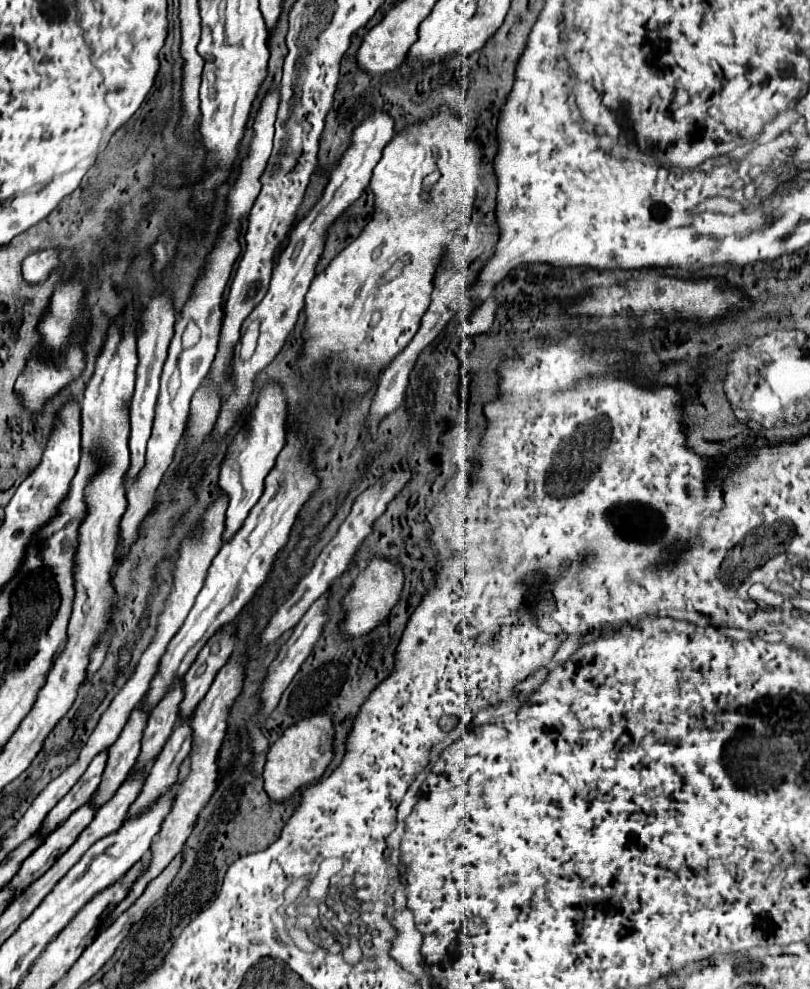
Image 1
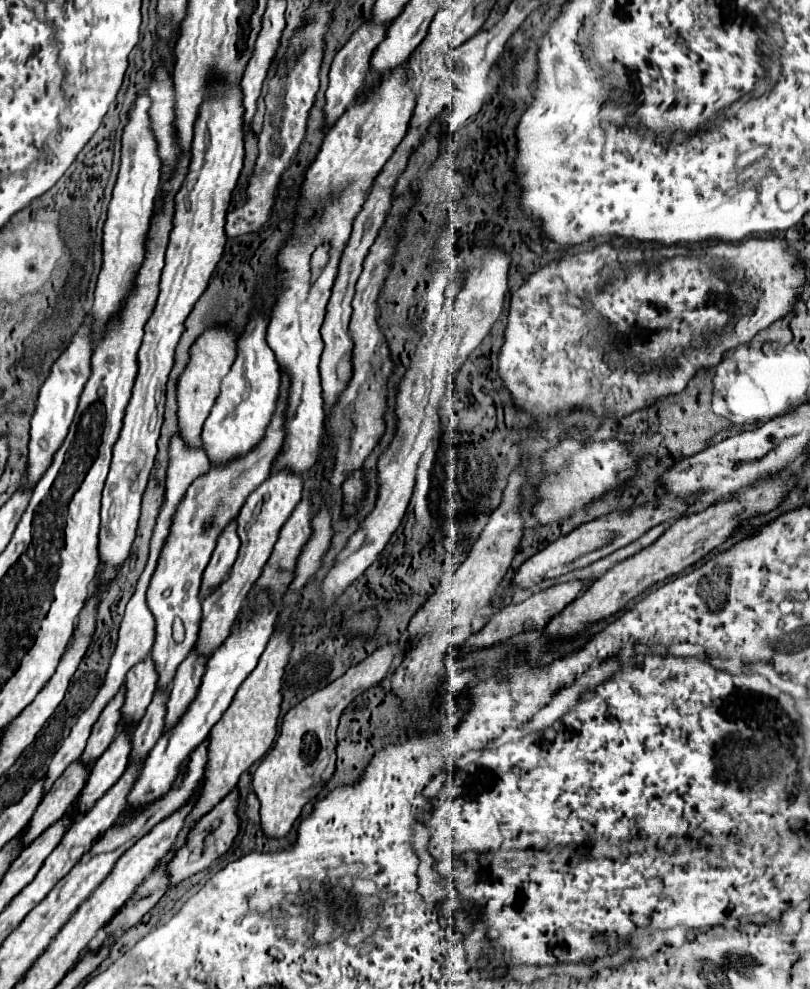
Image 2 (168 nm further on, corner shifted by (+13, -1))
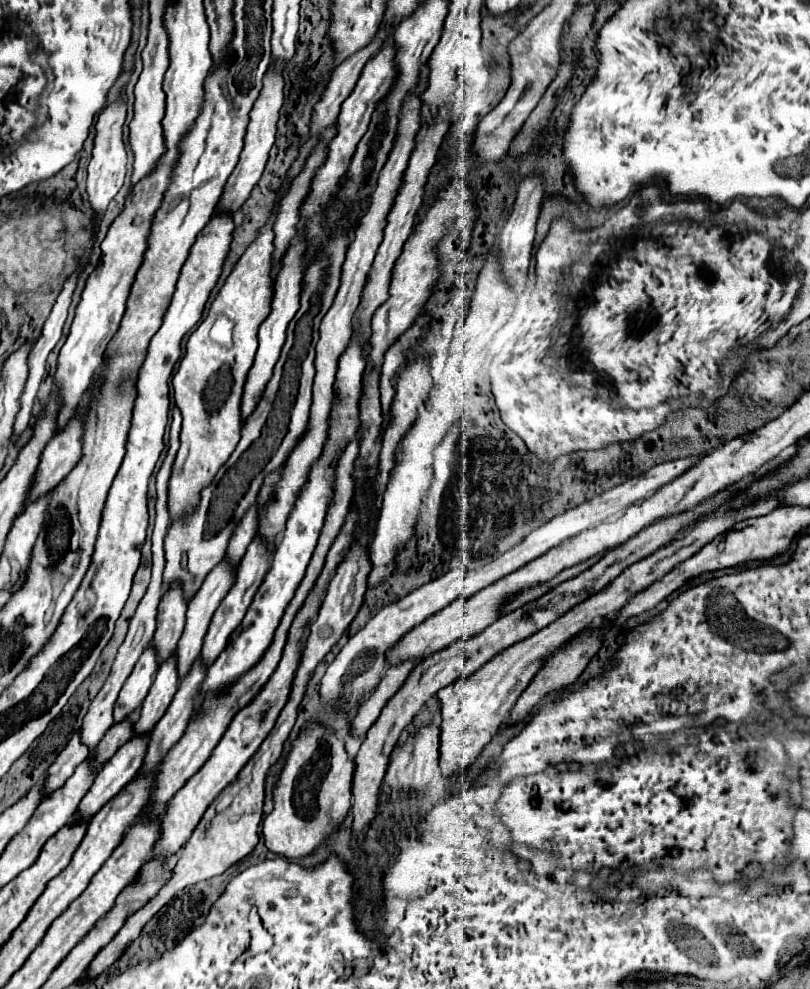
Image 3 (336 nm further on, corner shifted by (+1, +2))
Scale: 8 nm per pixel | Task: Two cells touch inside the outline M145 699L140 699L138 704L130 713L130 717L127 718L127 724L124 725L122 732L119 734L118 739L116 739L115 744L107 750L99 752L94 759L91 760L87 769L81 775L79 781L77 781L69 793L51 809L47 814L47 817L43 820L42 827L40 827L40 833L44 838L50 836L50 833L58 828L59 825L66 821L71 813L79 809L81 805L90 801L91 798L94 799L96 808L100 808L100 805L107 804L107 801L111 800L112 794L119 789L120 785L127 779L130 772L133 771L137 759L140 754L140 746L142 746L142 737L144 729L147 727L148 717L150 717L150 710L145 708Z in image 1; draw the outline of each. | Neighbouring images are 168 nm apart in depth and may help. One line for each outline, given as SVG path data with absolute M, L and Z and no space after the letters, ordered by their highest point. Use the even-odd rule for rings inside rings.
M140 699L127 718L127 724L124 725L115 744L108 749L107 766L99 788L92 794L97 809L111 800L112 794L133 771L140 754L143 732L150 717L150 710L146 710L145 706L145 699Z
M105 749L99 752L91 760L90 765L87 766L79 781L69 790L69 793L51 809L43 820L42 827L40 827L40 833L44 838L50 836L55 828L58 828L63 821L71 816L71 813L90 801L92 794L95 794L97 788L99 788L104 769L107 766L107 760L108 750Z

